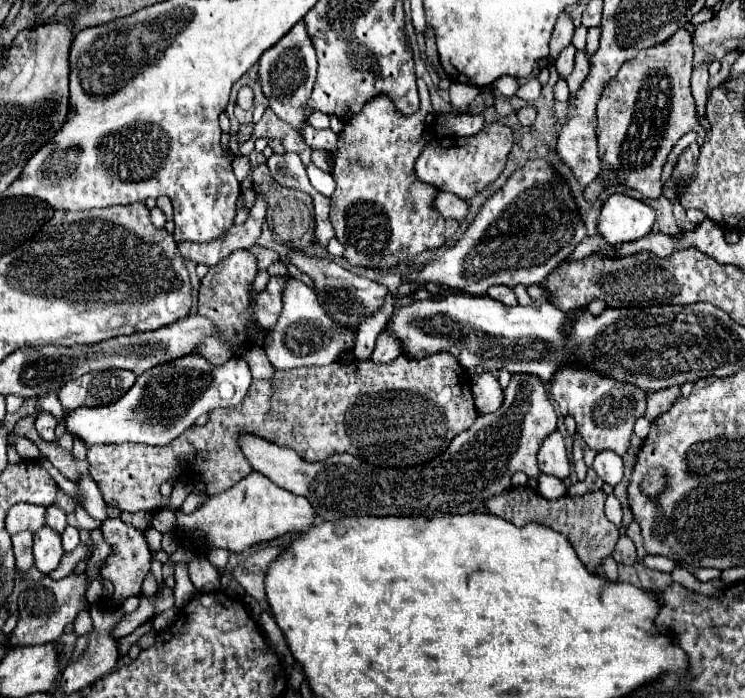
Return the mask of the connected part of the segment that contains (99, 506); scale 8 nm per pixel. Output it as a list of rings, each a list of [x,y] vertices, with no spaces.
[[[80,477],[78,485],[80,485],[80,493],[82,493],[82,499],[84,499],[84,509],[88,511],[88,515],[92,519],[104,521],[106,511],[104,511],[104,499],[102,499],[102,493],[100,493],[98,485],[90,477]]]

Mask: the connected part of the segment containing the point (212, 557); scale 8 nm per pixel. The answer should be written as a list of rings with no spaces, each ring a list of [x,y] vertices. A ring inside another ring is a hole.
[[[210,549],[208,553],[208,561],[216,567],[216,569],[224,569],[226,563],[228,563],[228,551],[222,551],[222,549]]]

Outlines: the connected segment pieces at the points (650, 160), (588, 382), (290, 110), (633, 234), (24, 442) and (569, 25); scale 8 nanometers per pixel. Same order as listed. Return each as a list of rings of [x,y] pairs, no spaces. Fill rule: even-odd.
[[[678,29],[670,41],[642,49],[642,53],[620,67],[614,79],[606,83],[598,101],[598,153],[606,169],[614,171],[616,181],[608,183],[604,177],[592,181],[584,189],[586,201],[596,201],[602,191],[616,185],[626,185],[646,197],[662,193],[662,167],[670,149],[688,131],[704,131],[696,119],[696,105],[690,93],[692,75],[692,41],[686,29]]]
[[[560,369],[550,383],[552,399],[558,403],[562,415],[572,415],[576,419],[576,431],[584,439],[584,443],[598,451],[612,449],[618,455],[624,455],[628,449],[628,439],[632,435],[632,425],[638,417],[644,415],[646,409],[646,391],[640,391],[634,385],[624,385],[602,377],[590,371],[576,369]]]
[[[298,21],[298,25],[294,25],[294,29],[290,29],[290,33],[282,37],[282,41],[278,41],[278,45],[274,45],[260,57],[258,83],[270,103],[270,109],[294,131],[302,131],[306,123],[304,107],[312,93],[314,81],[316,81],[316,49],[310,41],[310,35],[306,33],[304,21]]]
[[[614,193],[602,205],[598,231],[608,243],[626,243],[648,235],[654,223],[656,211],[650,205],[634,197]]]
[[[10,433],[10,439],[8,439],[8,441],[10,441],[10,443],[14,443],[14,447],[18,449],[18,453],[22,455],[22,459],[26,459],[26,457],[30,457],[30,459],[38,459],[38,457],[40,457],[38,447],[36,447],[34,443],[30,443],[28,439],[18,437],[18,435]]]
[[[562,11],[560,17],[558,17],[558,21],[556,21],[556,25],[554,25],[554,33],[552,33],[552,41],[550,41],[550,57],[556,59],[558,53],[560,53],[566,45],[570,45],[572,37],[574,37],[572,17],[570,17],[566,11]]]

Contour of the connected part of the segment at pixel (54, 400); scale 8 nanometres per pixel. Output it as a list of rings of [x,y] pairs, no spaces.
[[[48,393],[48,395],[44,395],[44,397],[38,397],[38,409],[52,413],[58,421],[60,421],[62,415],[64,415],[64,413],[62,413],[62,405],[60,405],[56,393]]]

